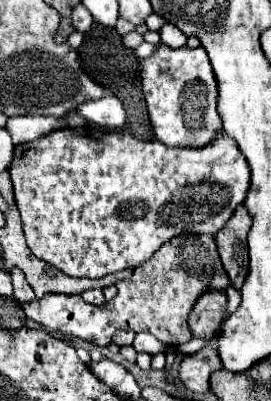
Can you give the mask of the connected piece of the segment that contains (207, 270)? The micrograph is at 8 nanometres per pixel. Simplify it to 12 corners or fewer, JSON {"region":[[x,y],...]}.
{"region":[[215,238],[165,242],[101,306],[47,294],[27,318],[107,346],[115,330],[191,338],[201,292],[225,290]]}

